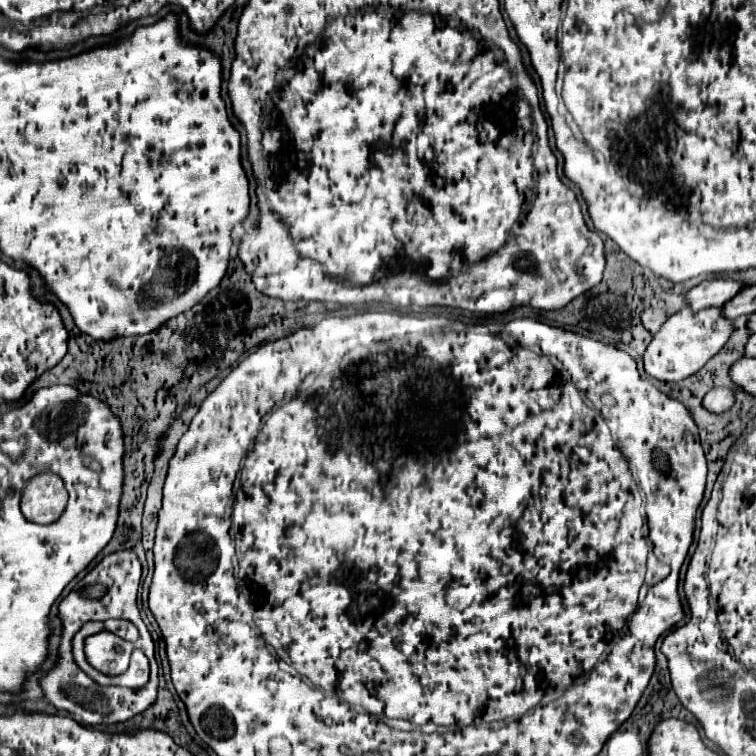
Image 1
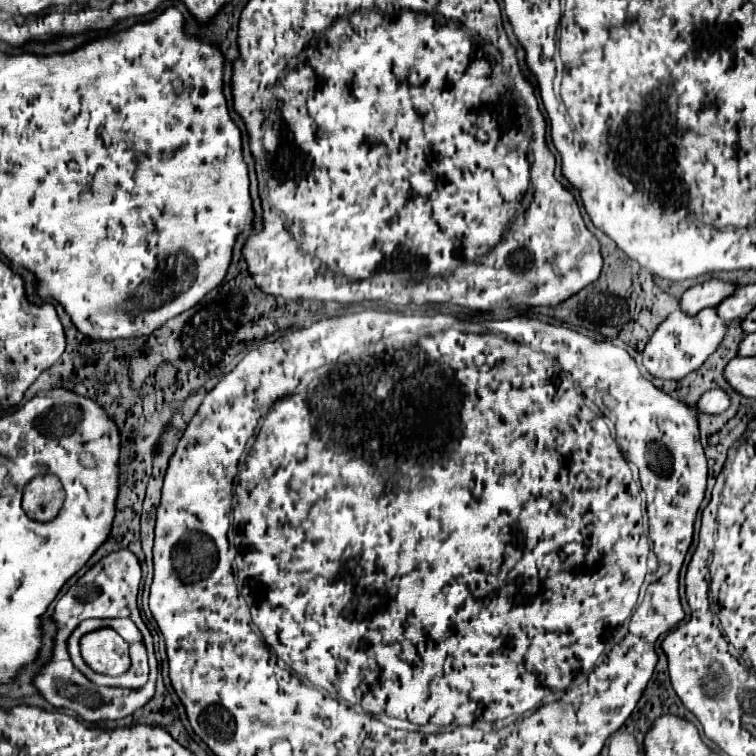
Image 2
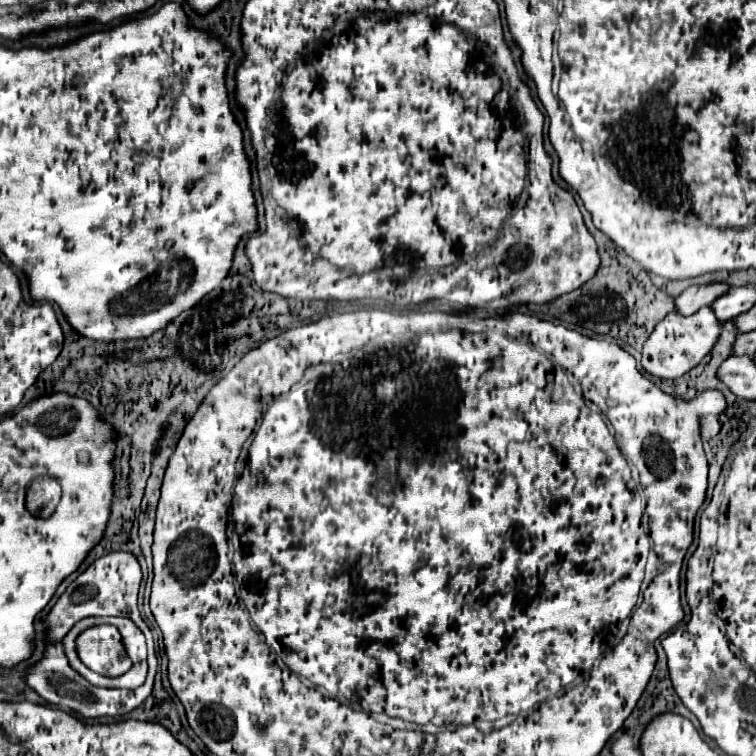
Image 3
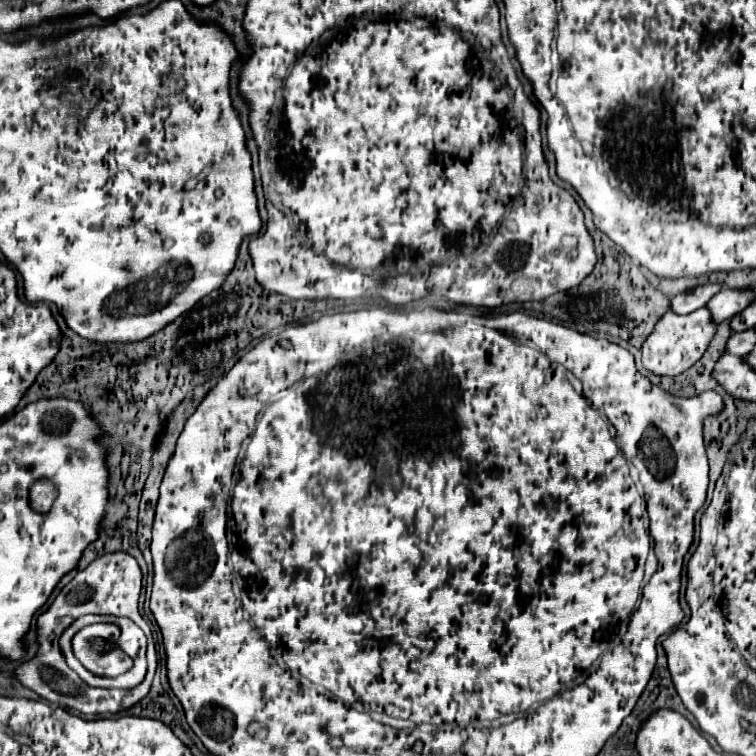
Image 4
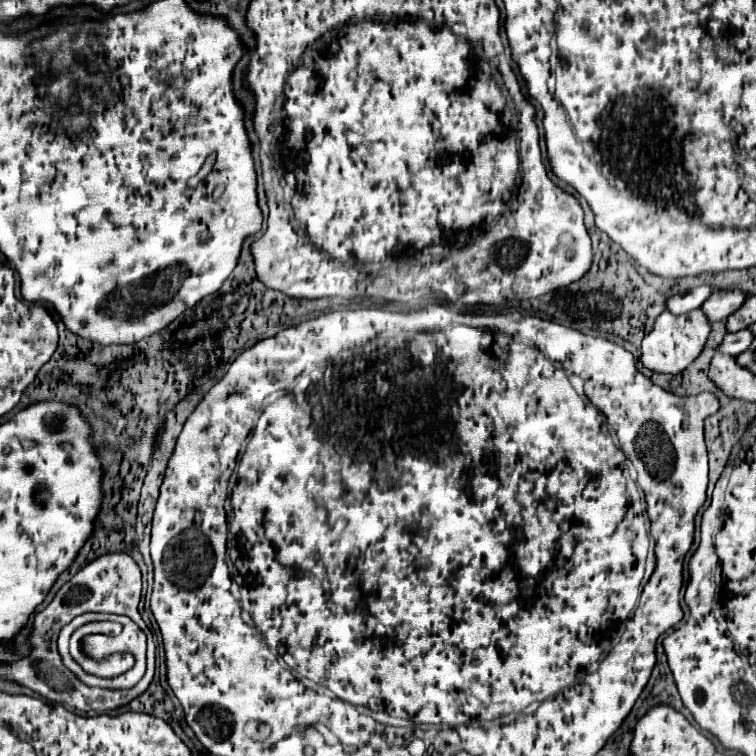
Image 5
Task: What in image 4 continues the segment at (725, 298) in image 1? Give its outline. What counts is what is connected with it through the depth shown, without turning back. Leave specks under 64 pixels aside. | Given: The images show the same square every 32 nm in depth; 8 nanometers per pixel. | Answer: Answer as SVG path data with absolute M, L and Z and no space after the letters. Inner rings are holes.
M702 284L702 286L688 288L686 292L672 298L672 312L690 314L690 312L706 306L710 302L710 298L714 294L718 294L720 290L722 290L720 284Z

